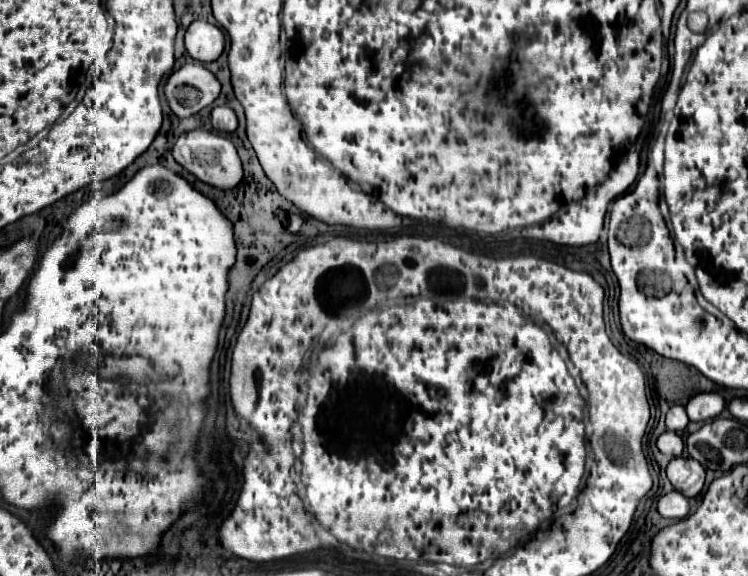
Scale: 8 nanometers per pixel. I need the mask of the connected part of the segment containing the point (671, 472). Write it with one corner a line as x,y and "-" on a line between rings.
677,457
667,465
667,477
679,493
695,497
703,489
705,469
691,457

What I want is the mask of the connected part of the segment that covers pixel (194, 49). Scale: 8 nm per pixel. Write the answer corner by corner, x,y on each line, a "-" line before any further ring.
193,21
185,31
185,47
193,59
215,61
225,49
223,31
207,21

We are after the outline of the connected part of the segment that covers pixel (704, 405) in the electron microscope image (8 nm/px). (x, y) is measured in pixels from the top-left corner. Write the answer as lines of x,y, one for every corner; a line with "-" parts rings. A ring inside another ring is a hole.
699,393
685,405
685,409
691,421
709,421
719,417
725,409
725,401
719,393

